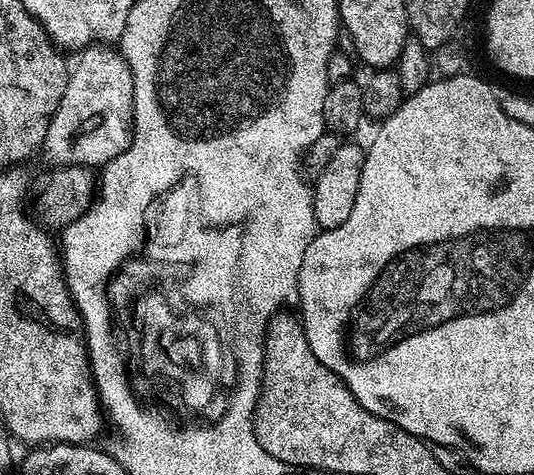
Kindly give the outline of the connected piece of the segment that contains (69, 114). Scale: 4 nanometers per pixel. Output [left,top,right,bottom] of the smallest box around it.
[42,43,134,167]

